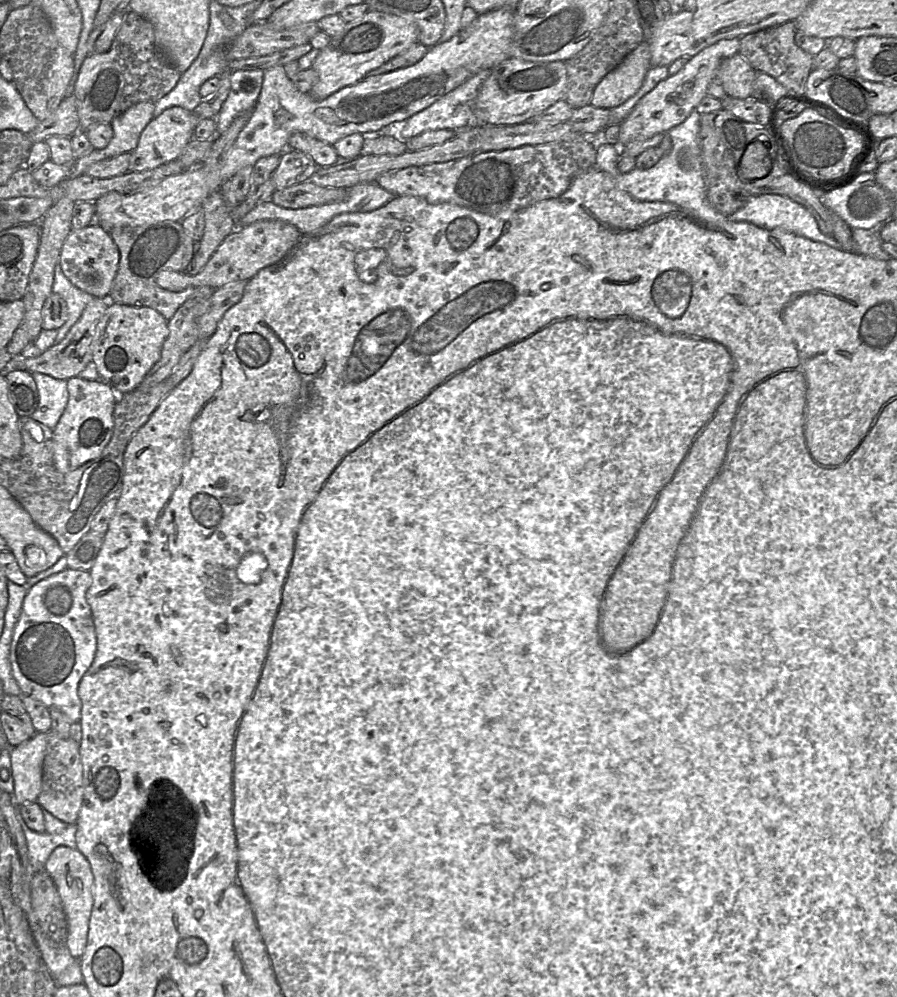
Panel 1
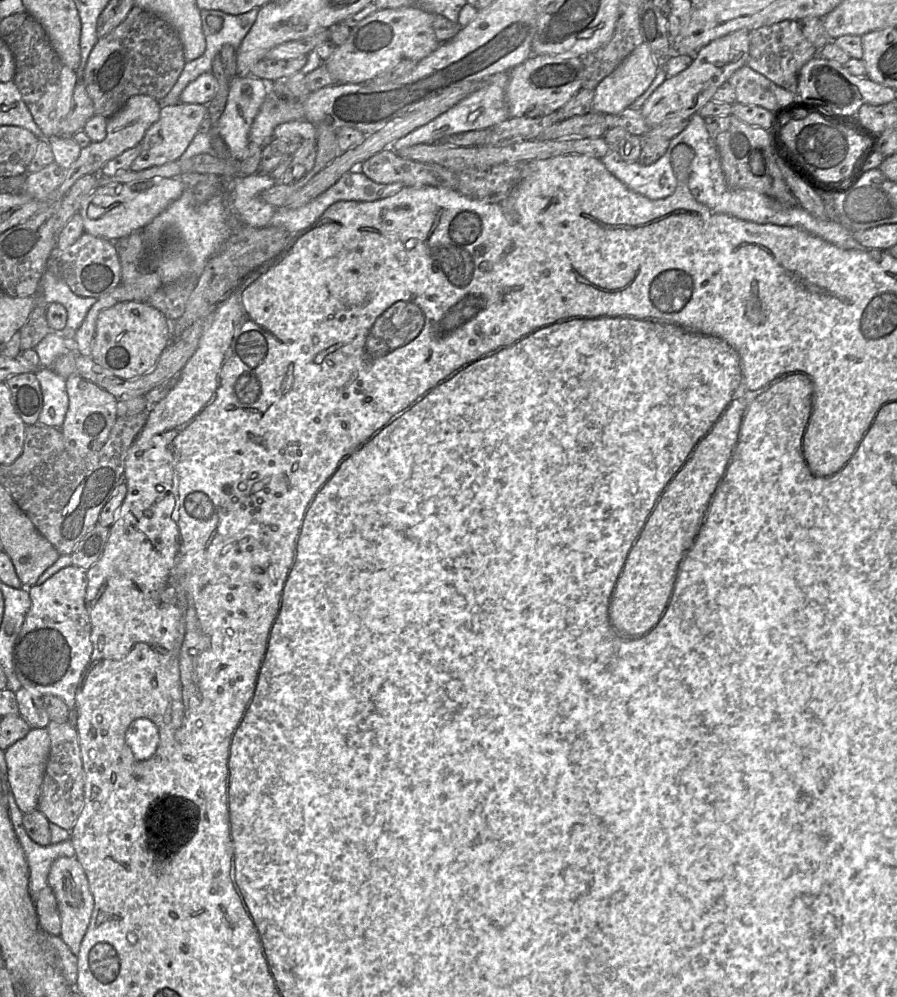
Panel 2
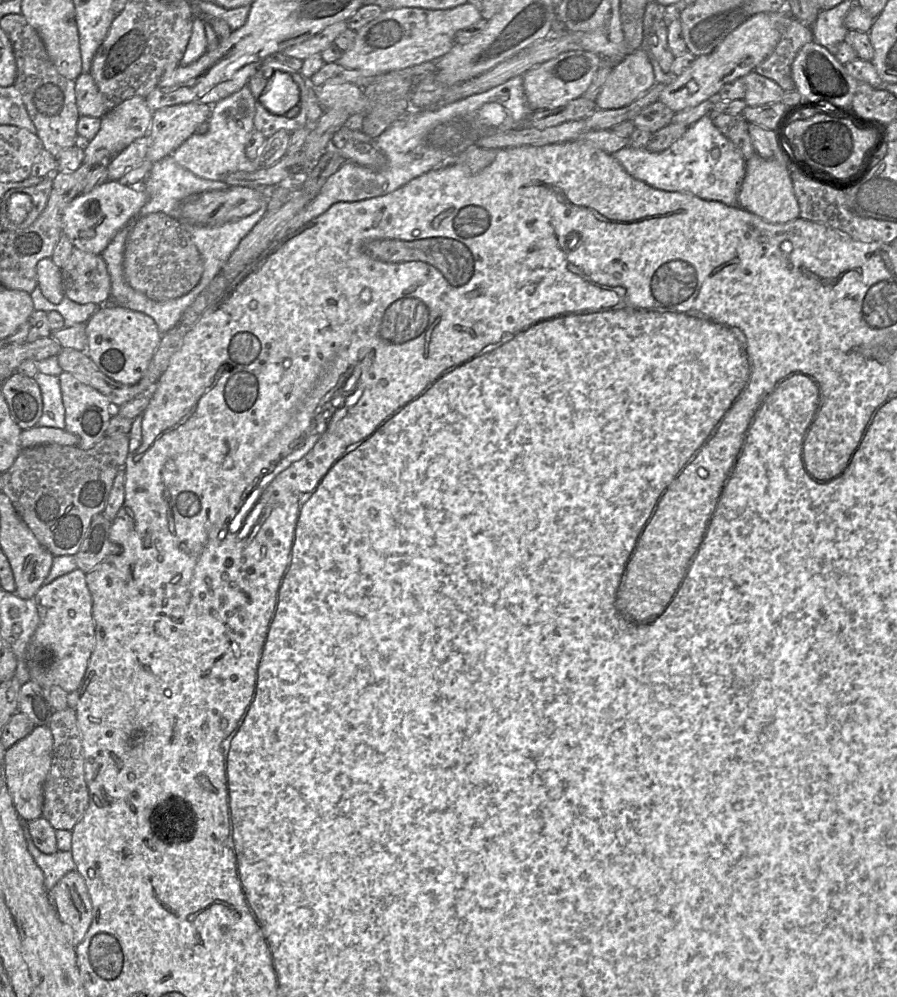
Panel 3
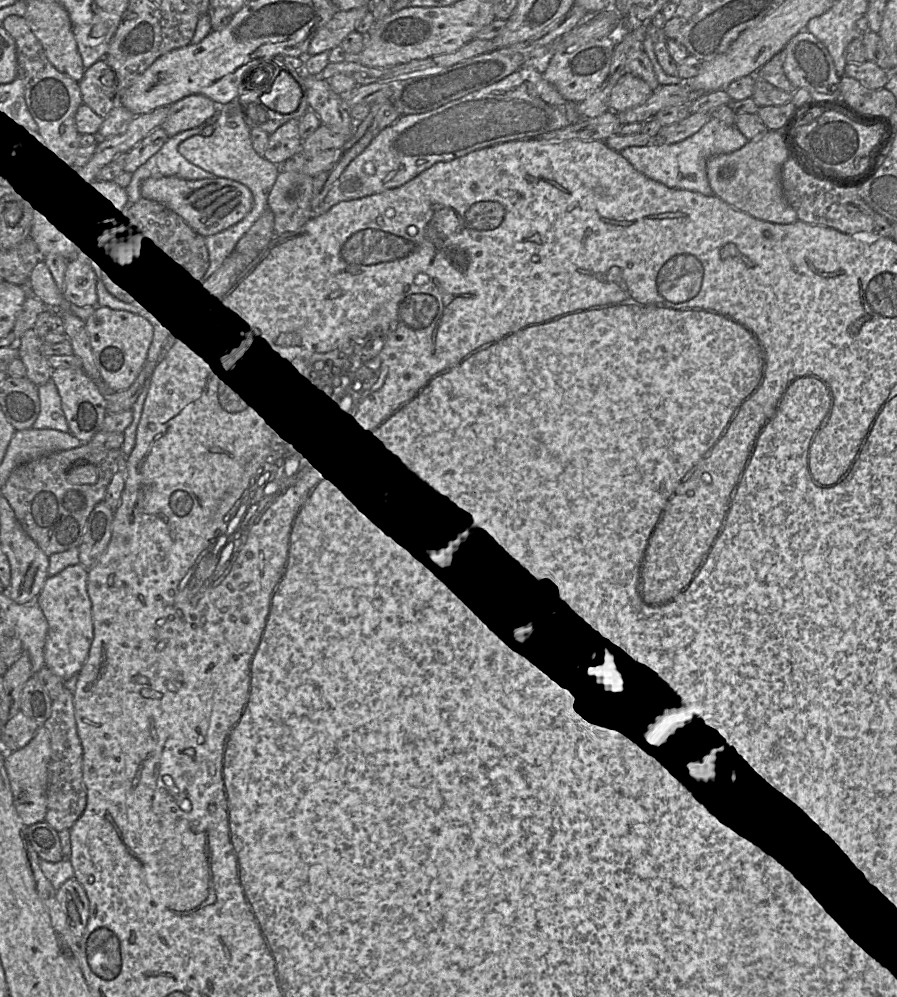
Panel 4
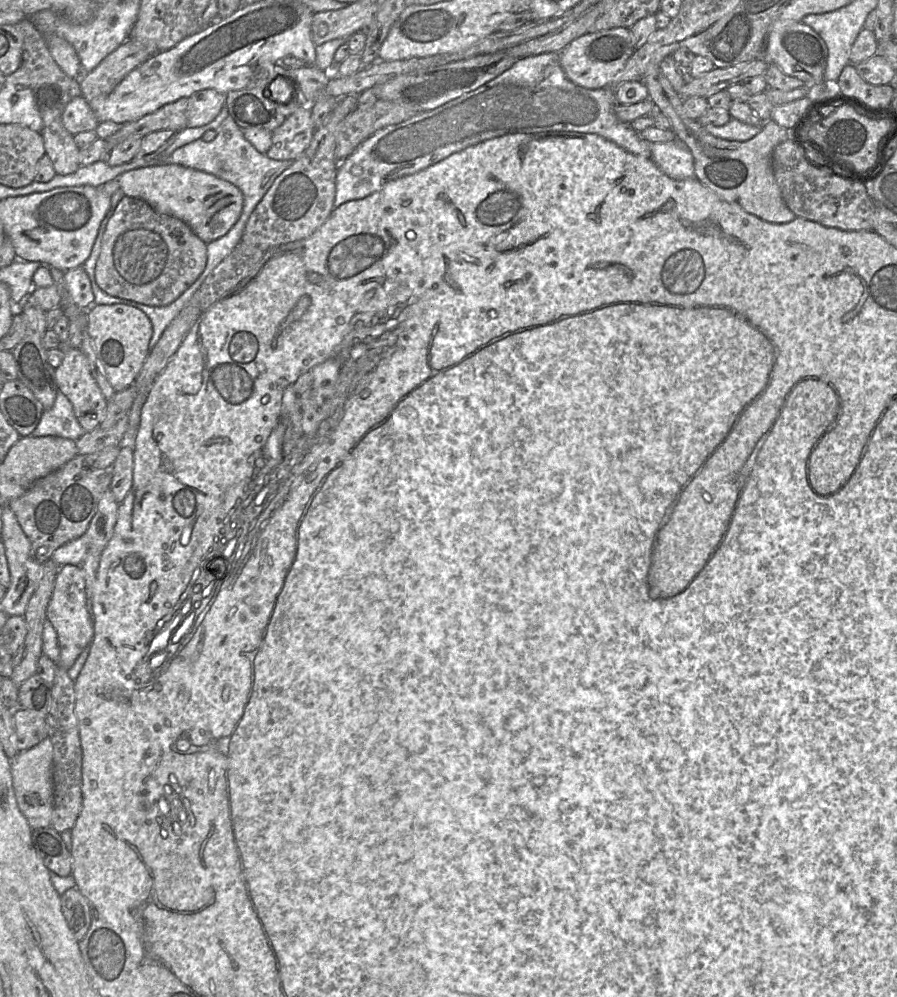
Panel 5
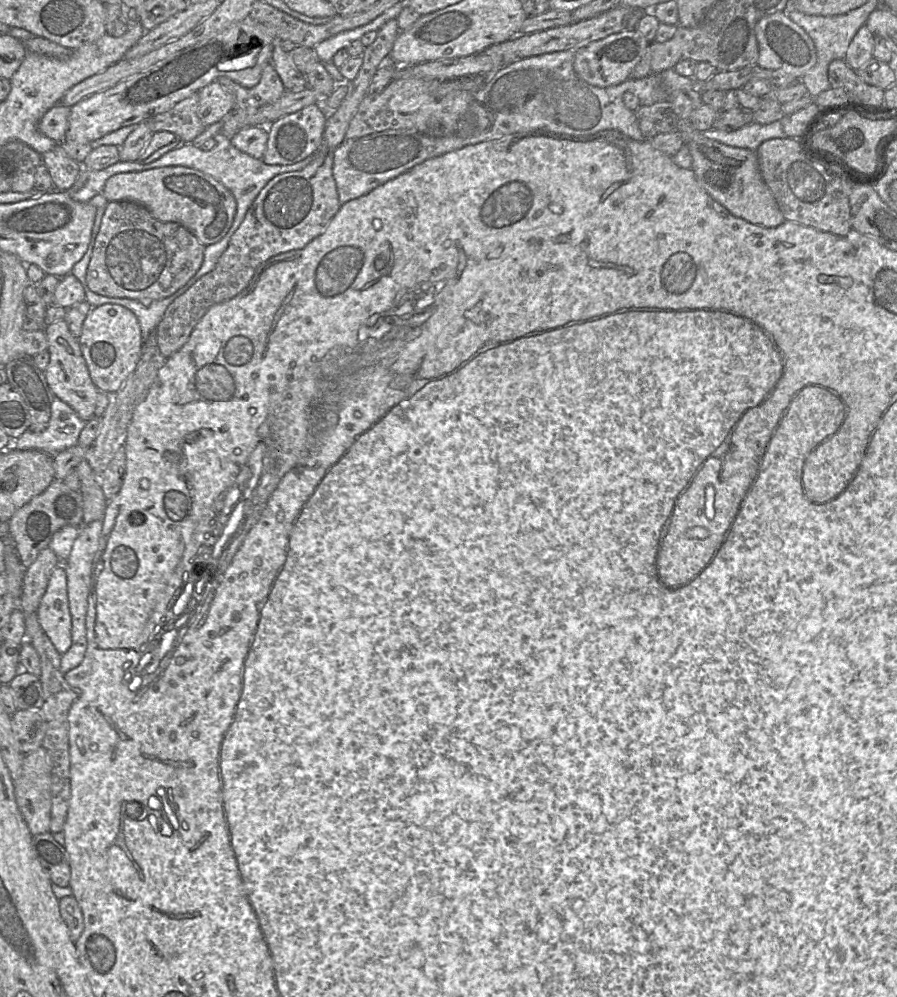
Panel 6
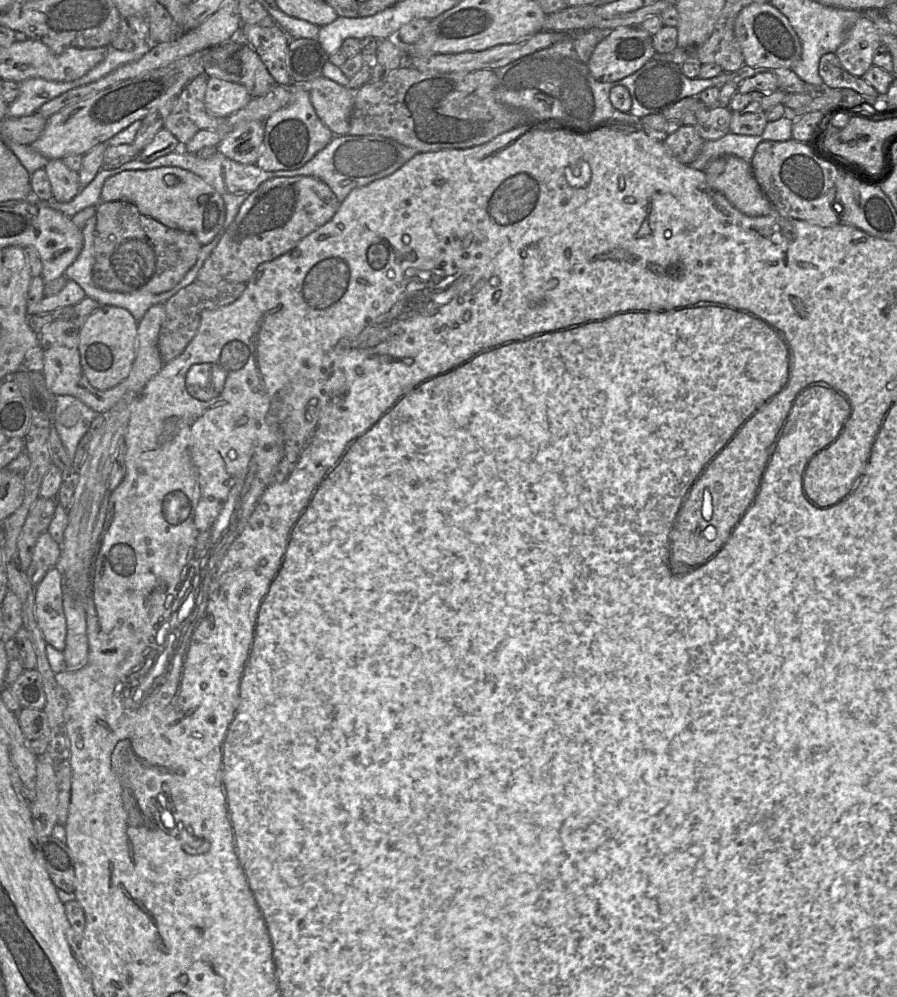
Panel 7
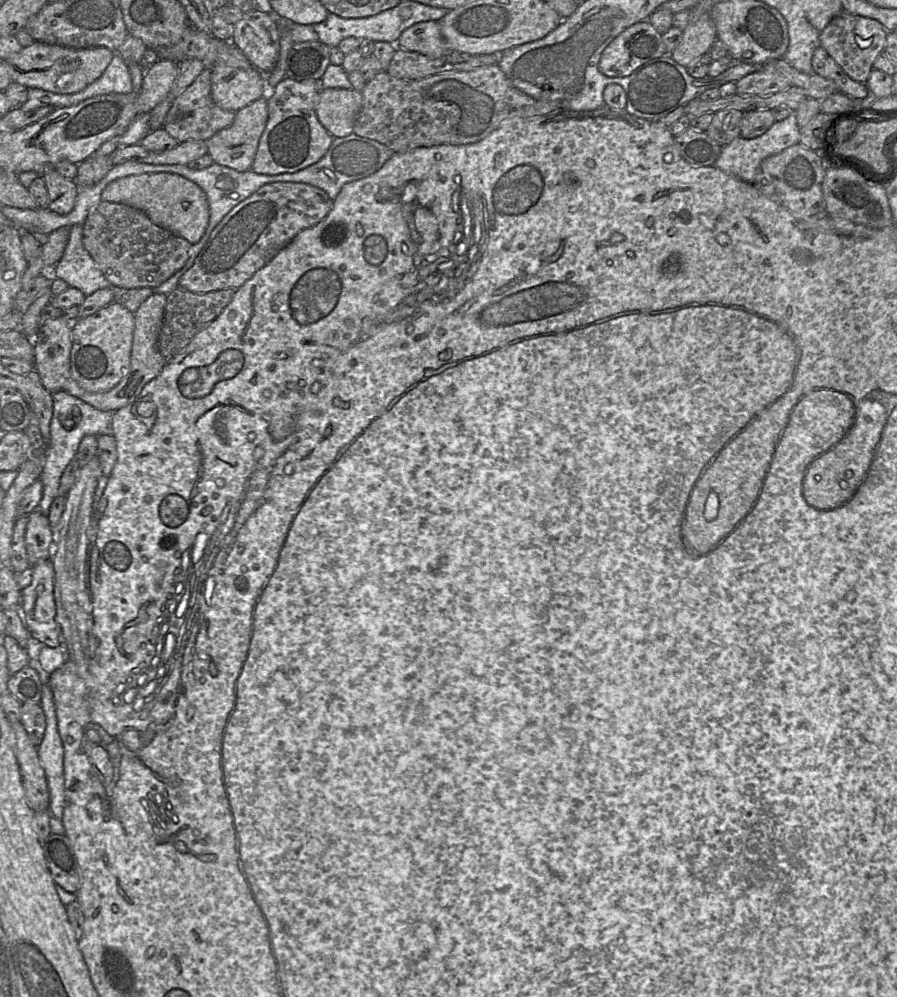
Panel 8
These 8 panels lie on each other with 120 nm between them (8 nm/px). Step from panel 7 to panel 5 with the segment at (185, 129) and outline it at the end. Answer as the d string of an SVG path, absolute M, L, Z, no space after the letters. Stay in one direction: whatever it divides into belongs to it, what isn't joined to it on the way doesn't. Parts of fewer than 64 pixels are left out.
M188 98L164 105L141 119L119 126L106 142L107 157L111 150L129 138L143 138L159 130L179 132L187 127Z

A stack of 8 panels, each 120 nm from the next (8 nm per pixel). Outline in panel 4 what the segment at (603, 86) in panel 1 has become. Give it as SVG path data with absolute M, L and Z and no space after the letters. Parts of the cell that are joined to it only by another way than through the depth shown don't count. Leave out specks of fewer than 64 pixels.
M625 73L610 93L609 110L618 113L633 108L646 101L651 93L651 88L644 80L631 73Z

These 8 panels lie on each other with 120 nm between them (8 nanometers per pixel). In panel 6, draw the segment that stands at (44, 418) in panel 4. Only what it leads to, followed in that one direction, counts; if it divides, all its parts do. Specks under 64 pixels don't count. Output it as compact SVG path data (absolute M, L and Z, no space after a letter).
M54 396L47 428L39 433L27 429L17 440L13 440L15 449L34 449L56 455L78 444L85 425L86 421L71 406Z

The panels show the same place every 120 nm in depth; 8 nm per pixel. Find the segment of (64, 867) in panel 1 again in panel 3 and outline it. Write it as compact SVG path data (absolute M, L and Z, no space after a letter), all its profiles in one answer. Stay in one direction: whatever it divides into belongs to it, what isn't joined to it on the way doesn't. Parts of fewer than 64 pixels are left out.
M76 870L68 872L50 891L50 899L62 923L70 927L76 947L83 941L93 916L84 879Z

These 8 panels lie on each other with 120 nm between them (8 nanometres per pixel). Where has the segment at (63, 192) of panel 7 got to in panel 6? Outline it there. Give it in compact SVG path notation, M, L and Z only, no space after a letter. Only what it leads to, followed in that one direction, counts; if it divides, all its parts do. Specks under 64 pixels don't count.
M57 143L49 152L42 155L42 163L47 167L53 188L59 191L69 191L82 170L83 166L71 159Z

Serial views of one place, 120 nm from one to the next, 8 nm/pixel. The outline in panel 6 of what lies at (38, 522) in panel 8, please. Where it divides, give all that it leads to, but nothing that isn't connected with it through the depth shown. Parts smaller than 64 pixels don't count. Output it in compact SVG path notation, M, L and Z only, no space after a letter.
M50 547L43 549L35 562L26 569L19 608L24 614L37 613L53 570L60 559Z

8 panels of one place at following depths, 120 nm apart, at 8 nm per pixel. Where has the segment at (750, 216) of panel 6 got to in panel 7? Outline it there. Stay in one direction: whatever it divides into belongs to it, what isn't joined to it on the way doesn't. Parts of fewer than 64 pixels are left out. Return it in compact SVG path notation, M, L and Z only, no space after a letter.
M723 155L716 159L713 159L703 170L706 174L706 179L708 184L717 192L721 193L726 197L726 199L740 212L747 216L765 216L772 212L774 208L773 204L767 198L761 187L759 186L757 180L753 175L751 164L744 161L743 159L734 155Z

